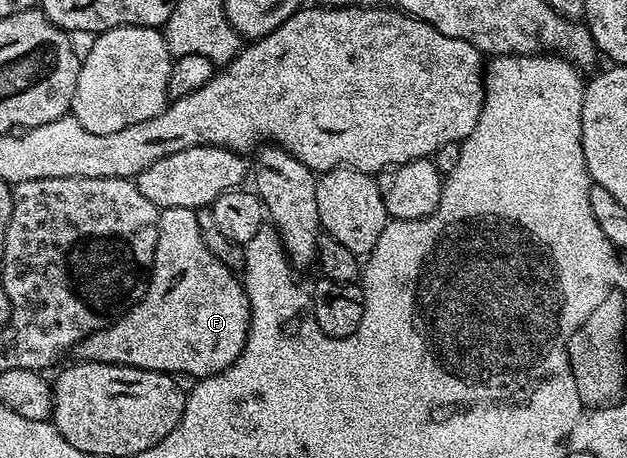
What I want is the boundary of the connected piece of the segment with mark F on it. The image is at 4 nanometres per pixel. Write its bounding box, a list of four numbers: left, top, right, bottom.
[76,208,250,378]

